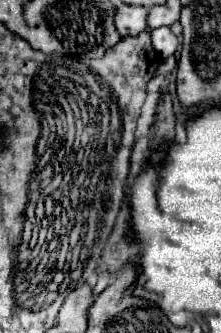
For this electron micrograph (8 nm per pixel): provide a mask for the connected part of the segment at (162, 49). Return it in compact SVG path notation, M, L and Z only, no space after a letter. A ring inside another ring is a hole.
M167 26L157 28L157 30L151 30L151 40L153 40L153 48L157 48L157 52L163 58L175 54L175 50L179 46L179 38L173 36L173 32Z

